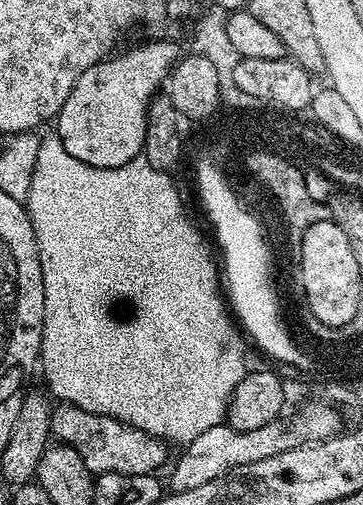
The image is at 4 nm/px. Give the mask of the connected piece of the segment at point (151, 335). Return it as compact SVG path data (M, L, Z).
M57 135L50 137L43 136L38 143L36 151L36 165L32 171L32 183L28 187L28 195L25 199L26 213L30 216L30 222L34 228L34 238L38 244L38 258L40 259L40 267L42 268L42 278L44 279L44 327L42 328L42 351L40 354L40 369L42 365L42 373L46 376L45 388L48 390L51 398L57 399L59 402L75 405L84 411L92 411L100 415L108 415L112 419L122 421L126 425L136 427L140 431L147 433L149 437L159 437L161 441L169 443L171 446L184 447L192 439L196 439L196 435L201 435L203 431L208 431L208 427L216 427L223 424L226 419L226 408L232 399L232 391L236 391L236 383L240 383L240 379L246 376L248 366L246 366L246 353L242 350L243 334L240 332L239 326L232 320L231 314L228 312L227 302L224 300L223 290L220 287L220 269L210 258L210 253L206 250L206 245L202 242L202 237L198 234L196 226L190 222L190 217L186 214L186 209L182 206L182 197L178 194L178 189L174 186L174 181L169 172L152 167L146 162L145 156L139 155L133 161L124 163L120 167L112 167L111 169L101 169L100 167L92 167L88 163L80 163L80 159L72 159L72 155L68 155L68 151L64 151L62 140Z

